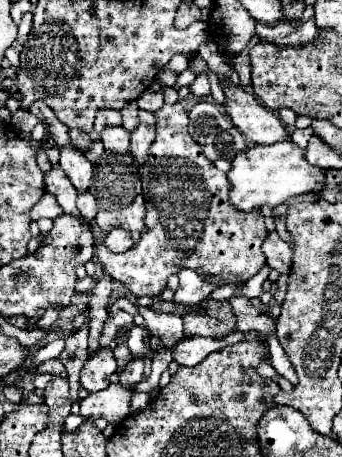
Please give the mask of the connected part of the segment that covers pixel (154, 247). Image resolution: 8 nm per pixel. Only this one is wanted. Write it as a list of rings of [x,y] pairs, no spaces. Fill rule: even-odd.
[[[164,104],[154,112],[156,140],[142,166],[142,186],[146,198],[146,230],[124,254],[108,250],[96,239],[100,264],[112,272],[114,280],[126,284],[134,296],[156,296],[166,288],[172,274],[190,268],[200,276],[210,276],[212,284],[244,282],[266,264],[262,242],[268,236],[258,208],[240,212],[228,202],[230,182],[202,154],[200,144],[188,134],[188,112],[182,104]]]

